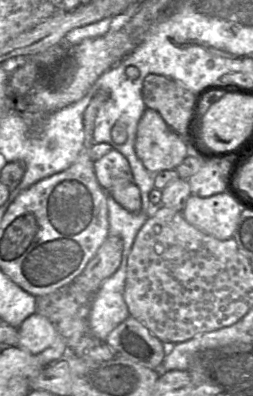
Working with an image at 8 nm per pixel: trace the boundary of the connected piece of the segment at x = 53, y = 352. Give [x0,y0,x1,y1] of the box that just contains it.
[18,313,69,365]

